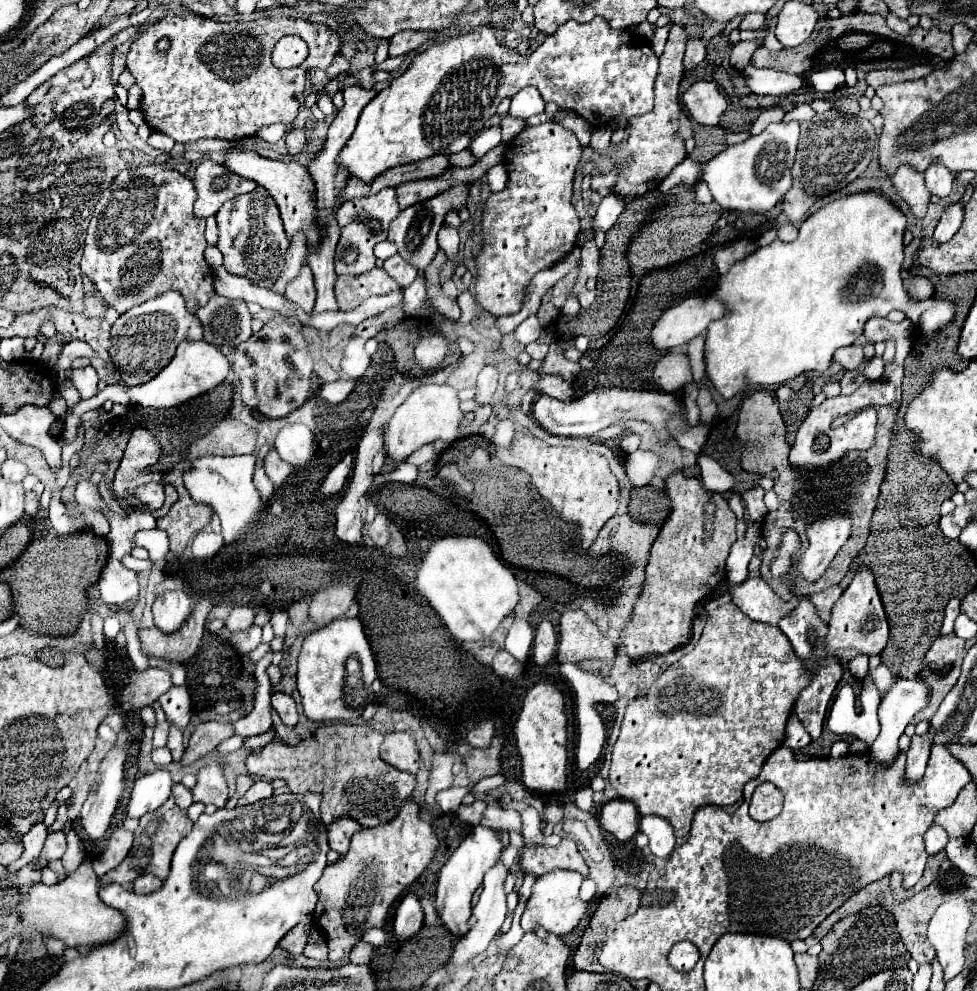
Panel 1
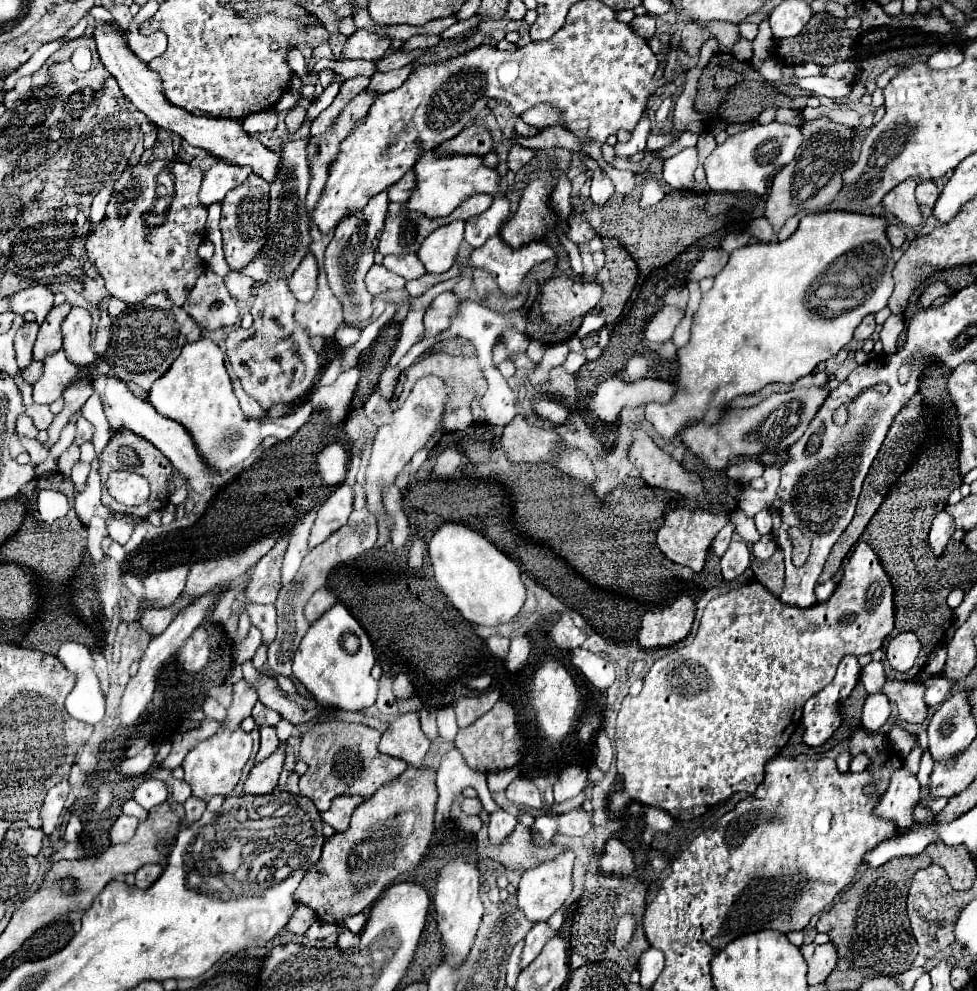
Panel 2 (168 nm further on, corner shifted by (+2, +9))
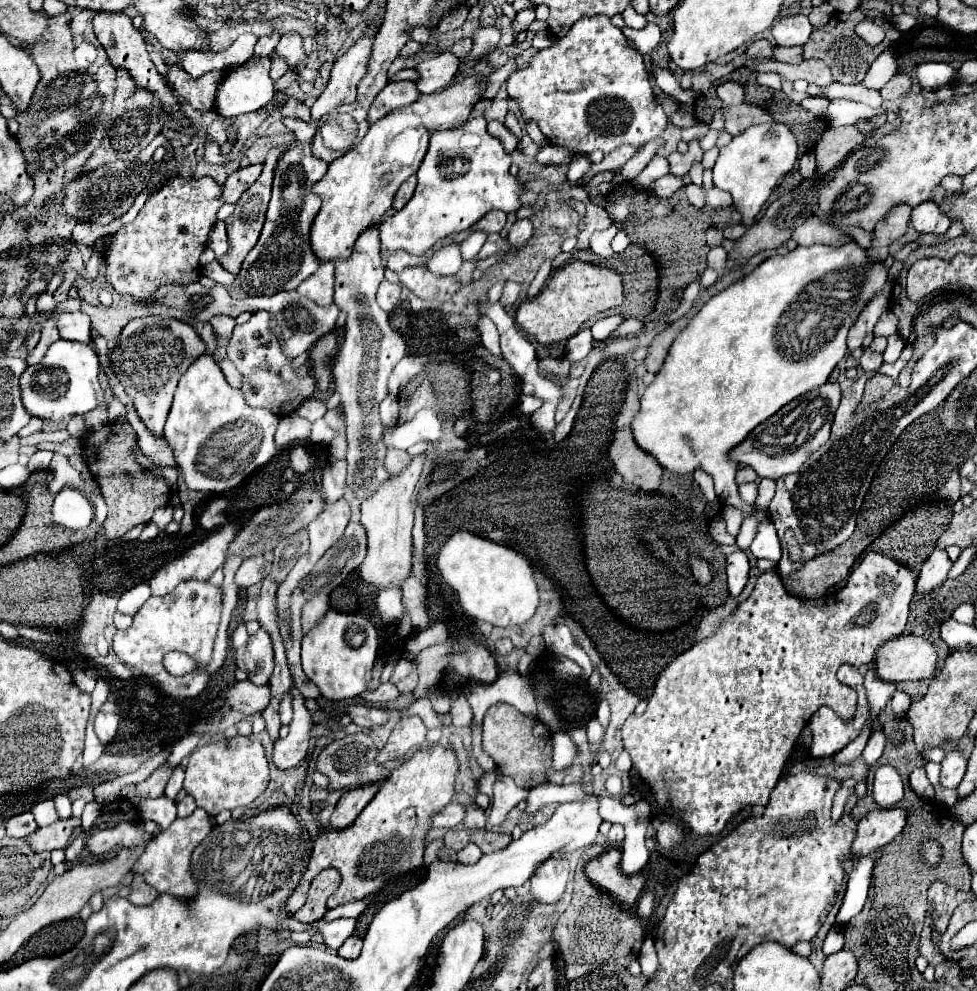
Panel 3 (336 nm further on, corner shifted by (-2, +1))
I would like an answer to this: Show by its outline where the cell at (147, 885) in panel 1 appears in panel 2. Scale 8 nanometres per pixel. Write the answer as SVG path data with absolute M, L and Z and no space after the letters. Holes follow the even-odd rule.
M143 865L137 873L135 873L135 887L139 889L147 889L151 883L155 883L159 879L159 875L163 873L161 865Z

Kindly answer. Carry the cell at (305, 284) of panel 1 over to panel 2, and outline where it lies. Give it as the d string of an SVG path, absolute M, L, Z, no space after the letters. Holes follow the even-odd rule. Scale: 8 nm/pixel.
M307 253L301 261L301 265L295 269L295 273L289 279L289 287L297 301L309 303L315 289L317 289L317 261L311 253Z

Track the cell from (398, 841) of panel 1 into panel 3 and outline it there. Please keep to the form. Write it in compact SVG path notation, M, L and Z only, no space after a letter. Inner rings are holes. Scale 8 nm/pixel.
M427 745L413 753L411 759L401 763L381 785L375 799L361 811L361 815L347 829L331 829L319 833L313 843L311 861L301 875L299 885L285 903L287 913L295 913L307 899L307 891L317 873L333 867L341 873L339 889L327 899L327 907L363 899L381 889L381 885L403 871L411 871L423 863L425 833L429 831L429 819L441 811L455 795L455 777L459 761L453 749L441 745Z

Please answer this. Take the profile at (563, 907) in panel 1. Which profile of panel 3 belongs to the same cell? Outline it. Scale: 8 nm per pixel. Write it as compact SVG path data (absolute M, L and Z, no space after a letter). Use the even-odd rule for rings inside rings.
M549 857L543 861L531 879L531 893L541 903L557 903L565 891L569 875L569 861Z

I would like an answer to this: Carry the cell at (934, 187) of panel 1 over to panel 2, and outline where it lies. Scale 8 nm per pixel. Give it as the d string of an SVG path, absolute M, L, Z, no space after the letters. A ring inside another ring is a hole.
M925 179L917 185L917 203L919 205L929 205L933 207L935 201L939 197L939 187L937 187L937 181L933 179Z

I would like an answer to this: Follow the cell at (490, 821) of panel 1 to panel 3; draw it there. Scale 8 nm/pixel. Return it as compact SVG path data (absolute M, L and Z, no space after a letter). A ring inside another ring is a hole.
M449 803L447 807L443 807L439 813L433 815L431 819L431 827L443 827L443 829L453 829L457 825L461 825L465 817L465 809L457 803Z

